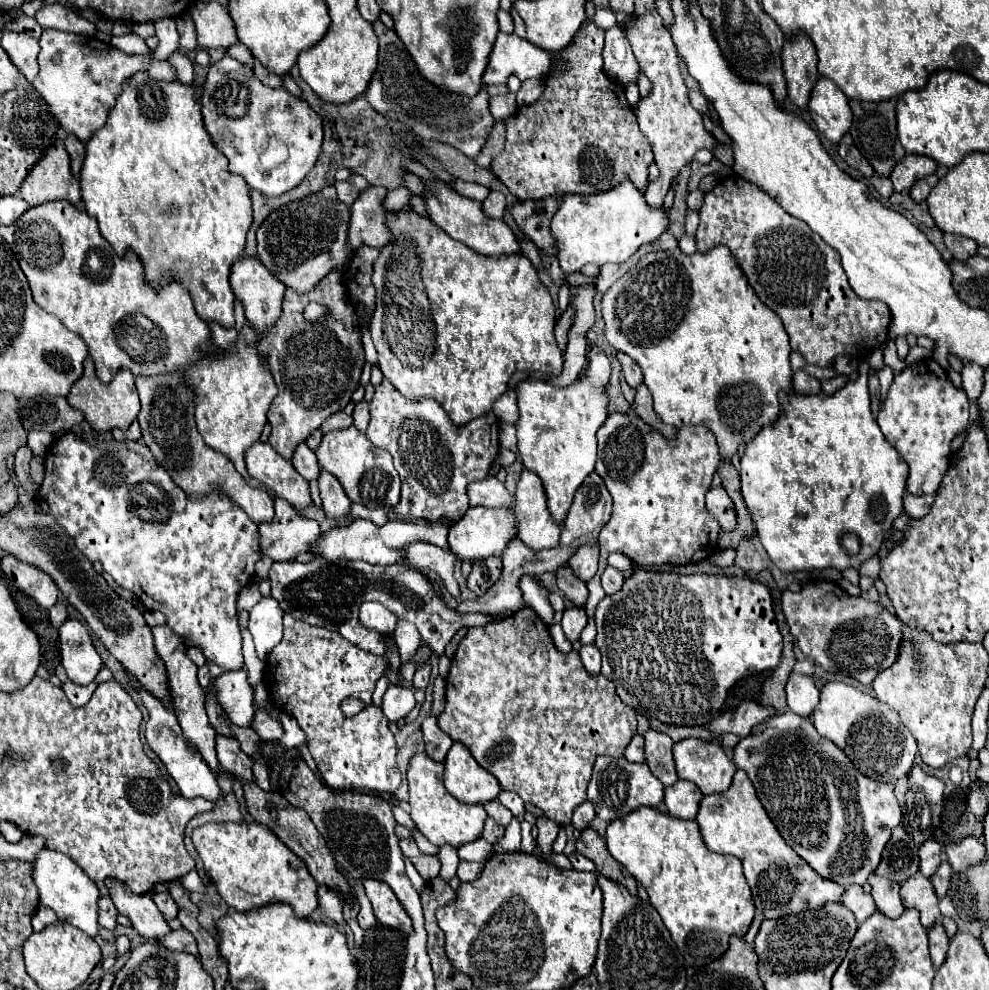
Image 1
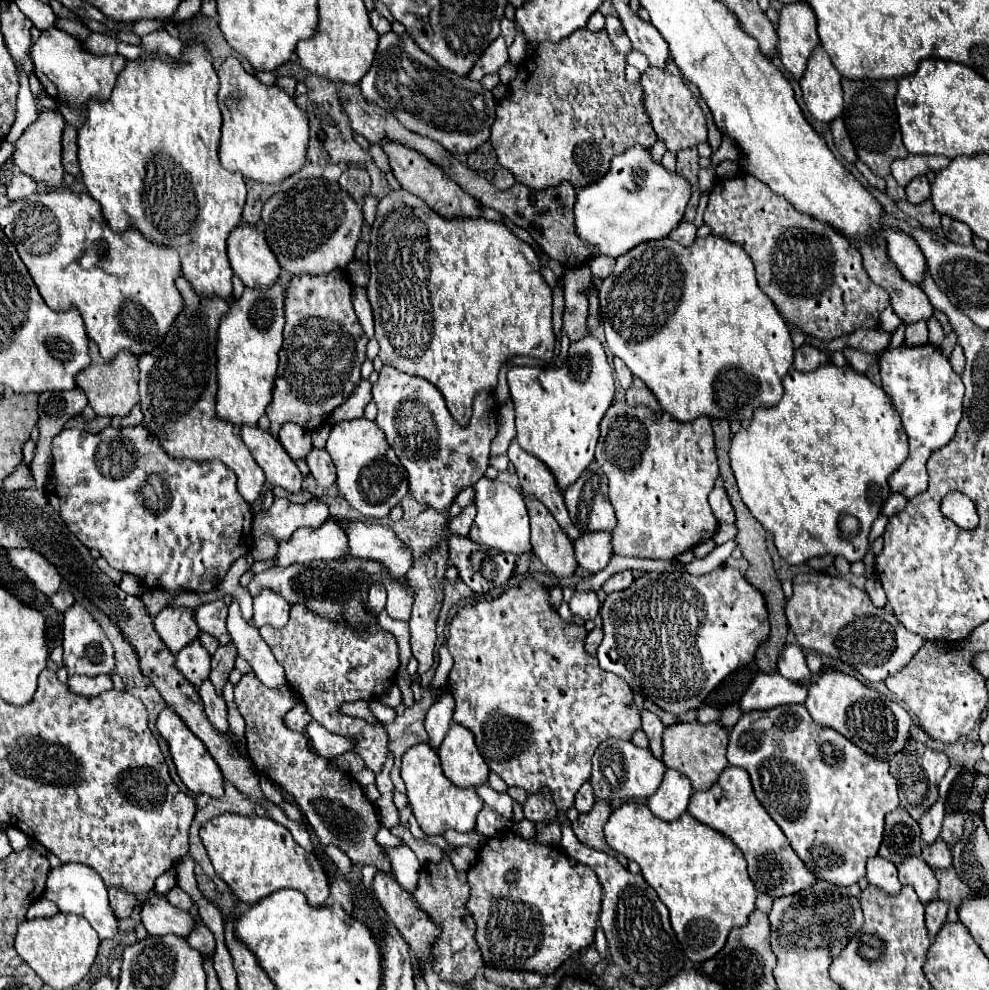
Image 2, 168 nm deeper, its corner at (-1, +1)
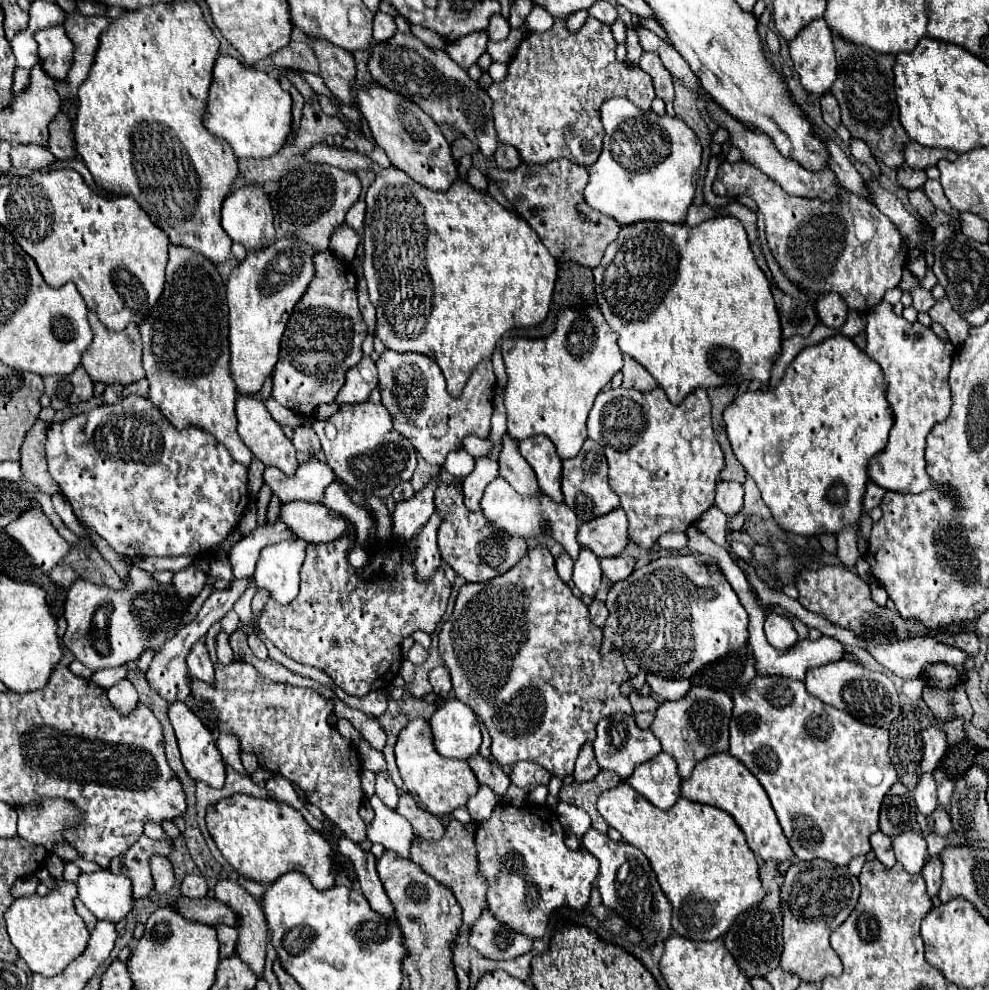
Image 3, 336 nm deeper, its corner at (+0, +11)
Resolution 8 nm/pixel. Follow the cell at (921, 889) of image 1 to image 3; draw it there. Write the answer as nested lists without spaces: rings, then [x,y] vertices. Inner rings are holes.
[[[903,831],[903,835],[897,835],[893,839],[893,851],[899,863],[903,863],[905,871],[909,873],[921,873],[925,857],[927,857],[927,843],[921,835],[921,831]]]

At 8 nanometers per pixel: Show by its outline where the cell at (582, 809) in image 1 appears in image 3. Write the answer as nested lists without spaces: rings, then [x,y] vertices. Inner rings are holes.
[[[587,743],[587,745],[583,745],[583,751],[579,753],[579,759],[575,761],[573,777],[575,777],[575,781],[591,781],[597,773],[599,773],[599,765],[595,763],[593,745]]]

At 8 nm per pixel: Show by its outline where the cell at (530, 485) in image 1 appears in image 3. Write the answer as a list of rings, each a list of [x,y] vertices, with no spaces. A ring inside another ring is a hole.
[[[531,435],[519,441],[519,451],[527,459],[527,463],[533,467],[541,491],[549,495],[553,501],[563,503],[561,459],[551,439],[545,439],[545,435]]]

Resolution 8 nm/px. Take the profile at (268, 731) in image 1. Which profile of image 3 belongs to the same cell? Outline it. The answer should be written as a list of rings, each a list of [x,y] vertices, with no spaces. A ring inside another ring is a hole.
[[[340,687],[334,690],[336,695],[340,695],[340,699],[348,699],[348,705],[354,709],[363,711],[370,717],[377,718],[383,714],[388,706],[388,700],[385,696],[385,689],[369,692],[364,698],[351,696],[343,691]]]

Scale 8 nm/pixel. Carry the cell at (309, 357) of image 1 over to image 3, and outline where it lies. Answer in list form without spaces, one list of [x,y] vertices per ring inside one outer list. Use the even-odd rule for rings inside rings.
[[[321,251],[319,255],[315,255],[313,261],[315,261],[317,275],[315,275],[313,283],[309,285],[307,293],[297,303],[297,307],[291,313],[291,319],[285,327],[285,333],[281,339],[281,355],[279,355],[279,361],[273,371],[273,393],[271,393],[283,407],[287,407],[303,417],[315,415],[315,409],[321,403],[335,401],[339,389],[345,383],[347,369],[355,367],[363,357],[361,343],[367,335],[367,325],[357,307],[357,291],[355,291],[357,277],[355,277],[353,267],[349,263],[337,259],[331,251]]]

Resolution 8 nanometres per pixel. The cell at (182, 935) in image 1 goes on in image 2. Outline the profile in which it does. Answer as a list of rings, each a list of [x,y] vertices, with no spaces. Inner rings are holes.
[[[198,919],[196,921],[196,929],[192,929],[192,933],[188,935],[188,943],[200,951],[200,953],[214,953],[214,947],[216,947],[216,941],[214,941],[214,935],[212,931]]]

